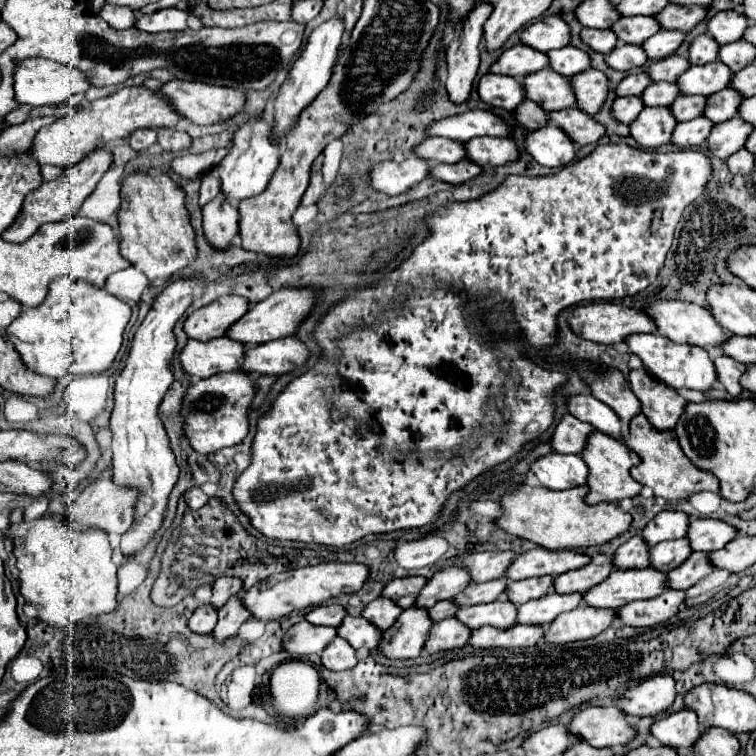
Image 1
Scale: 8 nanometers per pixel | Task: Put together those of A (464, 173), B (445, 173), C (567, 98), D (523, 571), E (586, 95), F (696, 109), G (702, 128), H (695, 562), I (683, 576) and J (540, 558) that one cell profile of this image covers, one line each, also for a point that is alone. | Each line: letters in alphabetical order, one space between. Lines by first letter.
A B
C
D J
E
F
G
H I

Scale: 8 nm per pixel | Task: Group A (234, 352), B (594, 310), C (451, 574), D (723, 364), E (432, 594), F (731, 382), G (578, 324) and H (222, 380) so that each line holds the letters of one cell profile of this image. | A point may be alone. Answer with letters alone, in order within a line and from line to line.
A
B G
C E
D F
H

